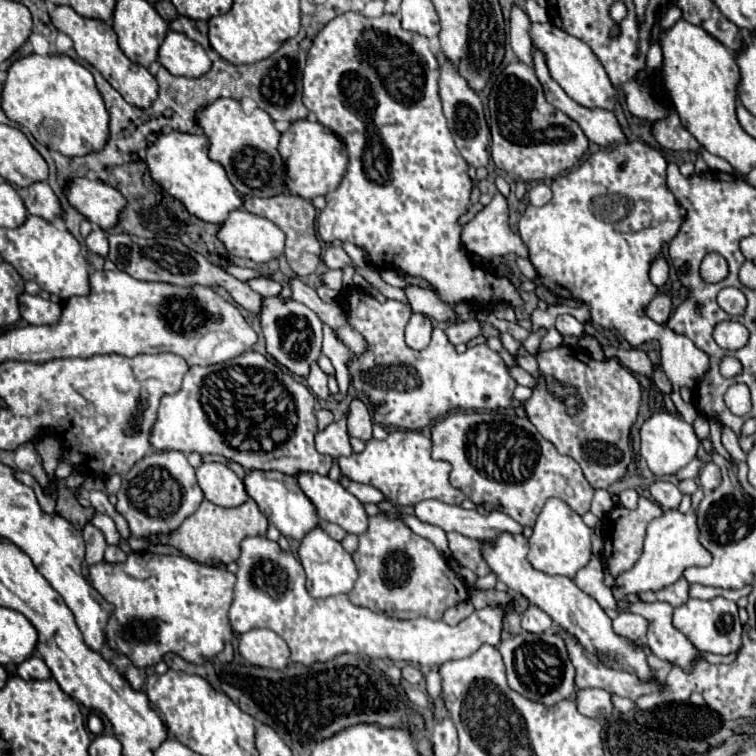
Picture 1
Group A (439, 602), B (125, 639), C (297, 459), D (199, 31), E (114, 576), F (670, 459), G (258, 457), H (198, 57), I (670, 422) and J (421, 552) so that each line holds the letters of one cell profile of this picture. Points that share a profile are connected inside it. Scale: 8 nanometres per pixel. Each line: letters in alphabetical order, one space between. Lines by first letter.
A J
B E
C G
D
F I
H

